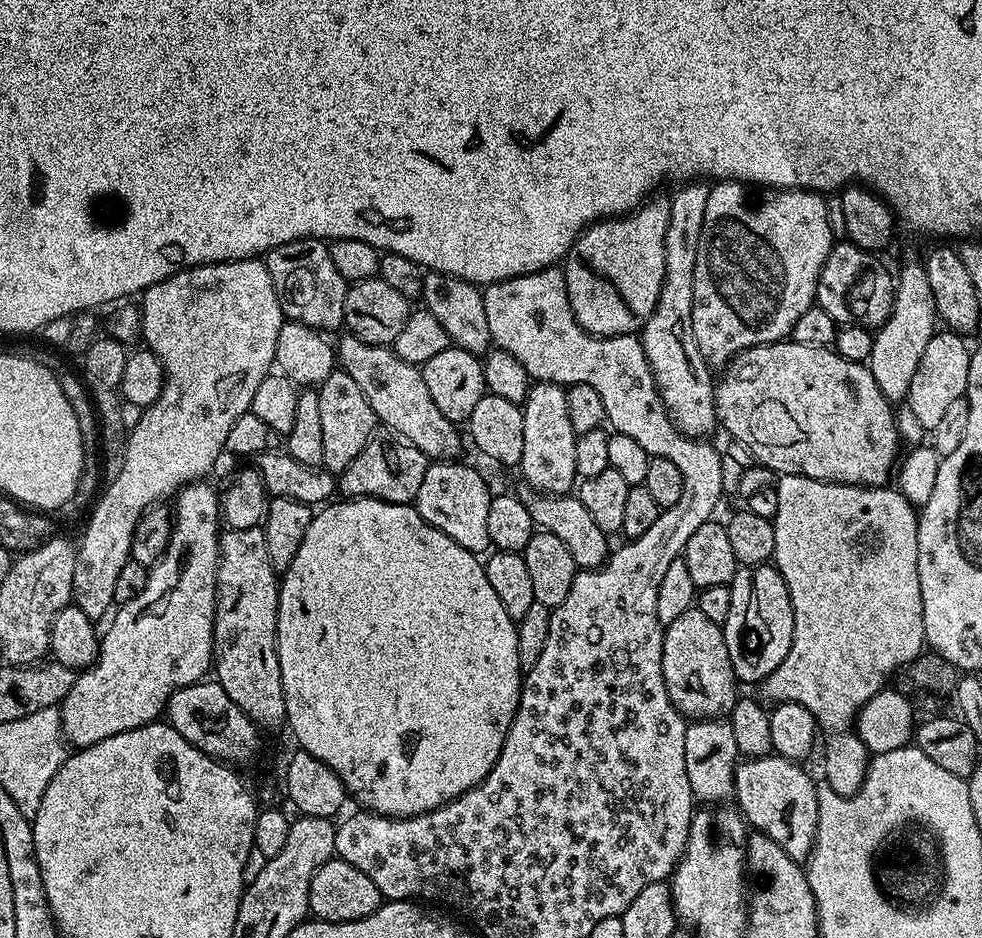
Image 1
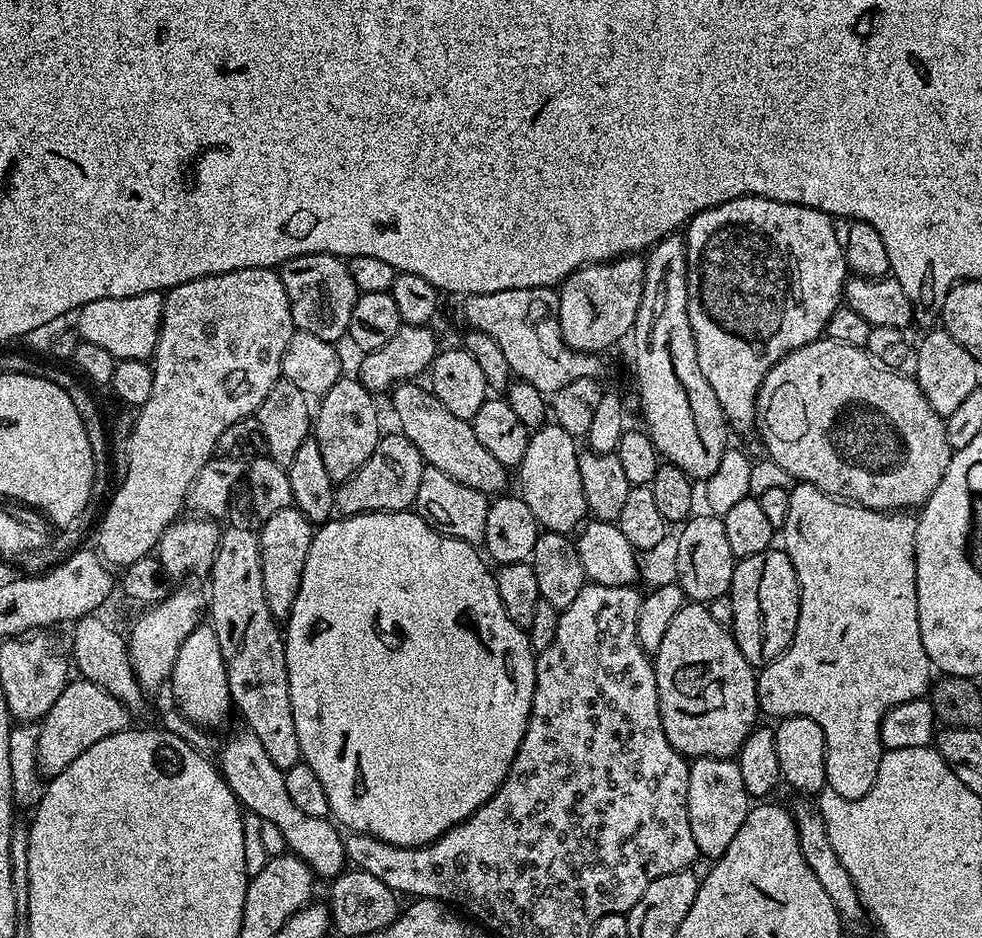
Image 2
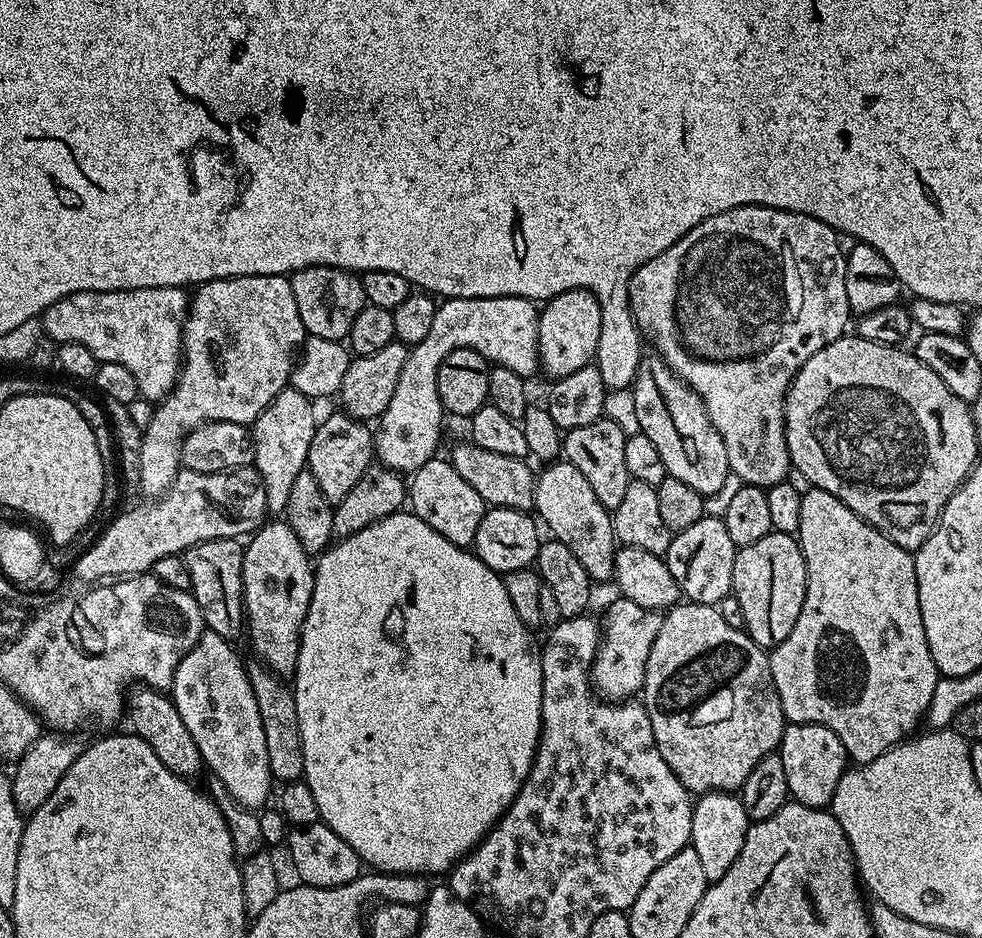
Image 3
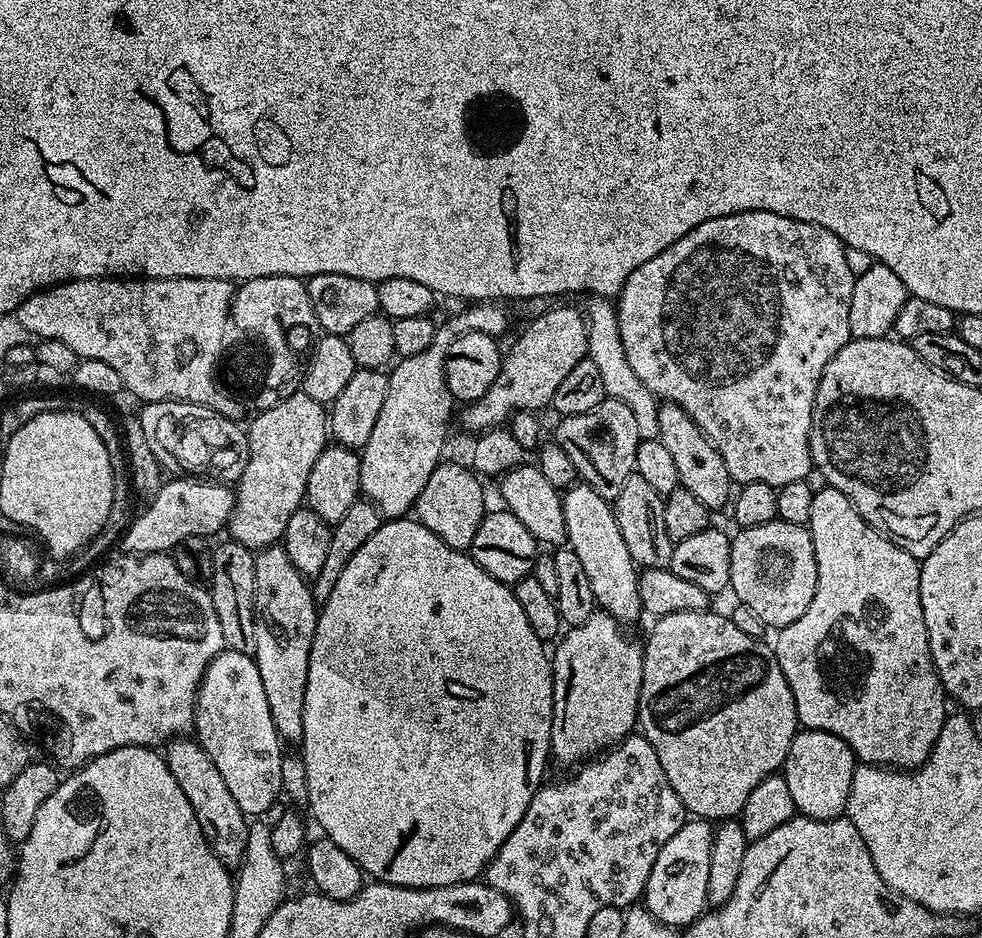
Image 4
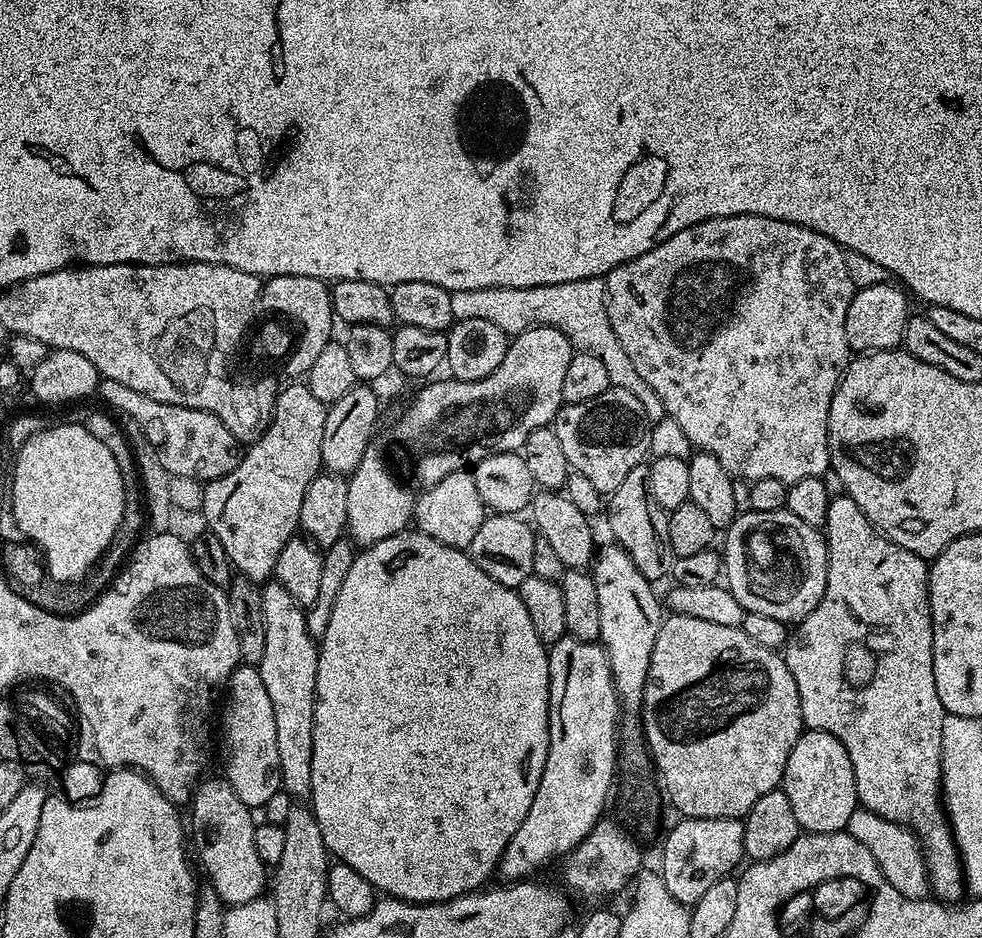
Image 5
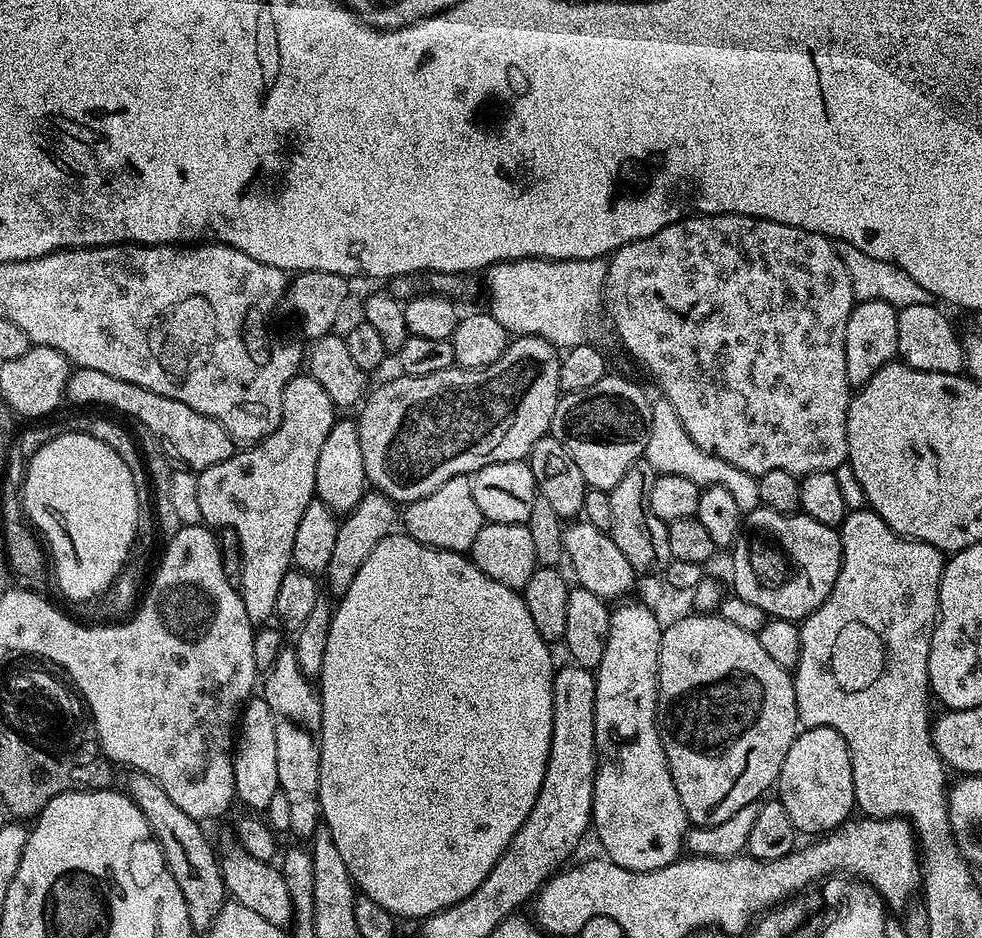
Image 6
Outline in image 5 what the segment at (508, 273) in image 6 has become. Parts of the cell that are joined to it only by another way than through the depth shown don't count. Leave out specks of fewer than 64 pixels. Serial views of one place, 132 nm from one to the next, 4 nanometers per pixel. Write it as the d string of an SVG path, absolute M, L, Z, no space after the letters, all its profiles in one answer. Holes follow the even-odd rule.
M603 279L571 280L529 288L494 286L458 290L452 293L450 307L454 310L453 321L483 318L486 322L494 322L494 326L507 332L509 337L525 332L527 328L537 328L539 324L562 330L576 352L594 354L594 358L599 358L605 364L612 387L628 390L628 386L636 386L638 370L634 370L634 362L630 362L626 350L622 350L622 342L618 342L618 334L614 334L610 326L606 284Z

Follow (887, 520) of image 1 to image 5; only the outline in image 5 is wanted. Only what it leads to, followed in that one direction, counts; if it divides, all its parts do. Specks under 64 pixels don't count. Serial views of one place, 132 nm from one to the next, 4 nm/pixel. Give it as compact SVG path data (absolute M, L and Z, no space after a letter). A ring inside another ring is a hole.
M848 495L833 496L830 510L826 514L823 531L828 542L828 577L826 590L822 594L822 602L805 618L795 625L788 637L788 643L782 649L782 655L790 674L794 674L794 682L798 686L800 705L804 727L808 730L819 730L826 734L834 734L842 746L846 746L846 754L850 758L850 766L854 770L856 783L856 799L859 807L868 808L874 814L886 818L895 824L907 826L914 833L924 854L924 864L928 867L928 887L931 895L941 902L956 902L965 895L966 881L964 865L960 858L960 849L956 847L956 838L952 835L952 826L942 799L942 722L946 715L942 701L938 698L938 690L934 686L934 662L932 661L932 615L930 614L930 598L928 597L929 561L923 556L914 554L893 540L883 536L875 526L862 514L858 502Z

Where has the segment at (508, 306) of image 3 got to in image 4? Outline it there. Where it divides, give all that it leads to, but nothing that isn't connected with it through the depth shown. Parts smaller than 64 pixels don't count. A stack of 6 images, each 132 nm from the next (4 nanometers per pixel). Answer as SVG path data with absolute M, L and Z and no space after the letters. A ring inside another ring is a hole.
M484 302L479 306L465 307L463 312L449 315L445 324L441 323L434 334L434 342L422 350L422 354L414 354L397 359L388 372L388 389L386 399L382 401L382 411L378 413L378 422L374 422L374 430L367 440L366 446L359 449L360 457L360 490L363 499L369 500L381 517L399 520L407 517L416 507L418 494L422 494L422 486L426 486L430 474L442 463L440 456L444 452L444 439L448 436L448 419L452 416L454 401L448 392L444 377L444 360L448 356L450 346L462 334L467 332L489 332L497 338L508 328L508 316L503 307L492 302Z

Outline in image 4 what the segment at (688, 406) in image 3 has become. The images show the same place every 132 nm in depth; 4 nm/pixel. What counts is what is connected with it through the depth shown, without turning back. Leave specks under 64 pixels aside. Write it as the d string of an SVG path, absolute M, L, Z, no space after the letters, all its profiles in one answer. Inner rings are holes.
M661 403L658 410L658 430L662 446L666 446L666 451L678 465L680 487L690 490L690 494L694 494L694 498L698 498L698 502L702 502L702 506L710 510L716 510L724 503L725 507L734 496L732 475L726 470L726 462L722 462L722 454L718 454L716 447L705 438L690 414L673 404Z

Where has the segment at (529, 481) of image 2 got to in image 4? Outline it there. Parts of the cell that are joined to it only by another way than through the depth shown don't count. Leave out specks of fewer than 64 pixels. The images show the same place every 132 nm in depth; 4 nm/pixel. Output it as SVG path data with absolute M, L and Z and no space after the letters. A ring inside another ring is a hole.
M583 482L573 484L563 493L562 499L564 501L566 530L568 531L566 544L567 547L574 550L574 554L578 554L582 567L586 569L590 586L594 590L597 609L601 612L608 612L615 620L620 621L621 625L629 626L628 624L634 623L639 616L642 616L639 596L641 573L638 571L634 558L630 558L630 550L626 550L626 541L623 540L622 533L618 530L618 522L612 513L612 504L604 500L602 494L594 491L589 484Z

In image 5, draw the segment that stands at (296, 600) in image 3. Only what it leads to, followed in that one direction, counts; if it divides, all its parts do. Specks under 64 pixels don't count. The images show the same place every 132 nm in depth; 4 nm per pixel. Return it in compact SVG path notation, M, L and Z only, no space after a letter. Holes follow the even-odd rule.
M268 582L260 588L262 598L262 618L266 630L266 654L258 666L266 694L270 694L270 706L274 706L274 731L278 742L278 762L280 763L280 783L283 791L293 798L308 798L312 795L312 751L314 750L314 710L316 709L316 679L318 678L317 641L309 634L306 626L306 612L286 591L286 586Z

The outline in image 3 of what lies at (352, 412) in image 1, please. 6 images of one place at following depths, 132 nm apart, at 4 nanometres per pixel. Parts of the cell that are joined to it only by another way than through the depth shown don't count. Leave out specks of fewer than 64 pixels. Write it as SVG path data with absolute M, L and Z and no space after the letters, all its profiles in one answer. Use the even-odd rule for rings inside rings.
M337 410L316 425L314 442L310 442L307 471L314 474L322 494L335 505L350 494L350 489L358 483L358 478L366 474L374 464L374 432L363 420L355 420L343 410Z

